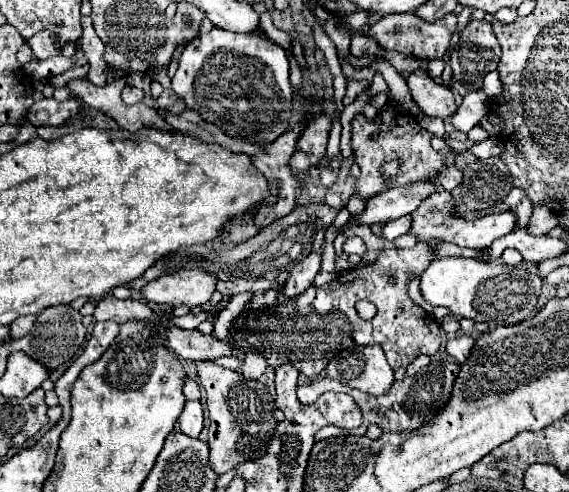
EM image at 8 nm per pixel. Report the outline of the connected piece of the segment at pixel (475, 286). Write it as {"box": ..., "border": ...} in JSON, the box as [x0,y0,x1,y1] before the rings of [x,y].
{"box":[420,257,544,327],"border":[[[442,257],[430,261],[428,269],[420,275],[422,297],[434,307],[448,307],[456,317],[486,321],[492,327],[514,325],[530,319],[540,307],[544,279],[522,267],[490,265],[478,259]]]}

